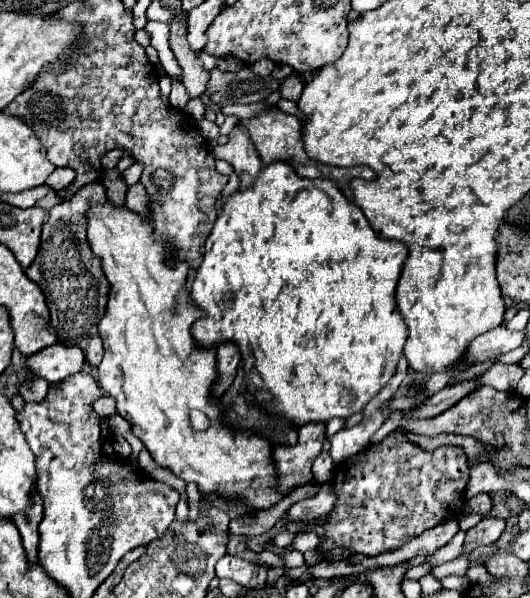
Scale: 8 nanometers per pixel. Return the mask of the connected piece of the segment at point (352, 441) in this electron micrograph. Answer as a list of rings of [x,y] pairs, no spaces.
[[[378,410],[368,422],[360,422],[358,426],[354,428],[348,428],[348,430],[340,430],[332,436],[330,444],[330,456],[336,464],[356,456],[358,452],[362,452],[368,444],[370,444],[370,438],[372,434],[382,426],[384,418],[382,418],[382,412]]]

